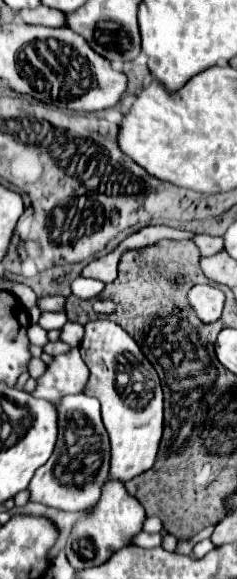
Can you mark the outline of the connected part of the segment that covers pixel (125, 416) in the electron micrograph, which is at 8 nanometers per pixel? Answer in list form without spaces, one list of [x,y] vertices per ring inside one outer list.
[[[109,319],[85,323],[85,337],[79,349],[91,373],[83,393],[101,401],[101,415],[111,441],[109,475],[125,483],[151,469],[159,451],[163,433],[163,393],[159,375],[141,353],[135,339]]]

